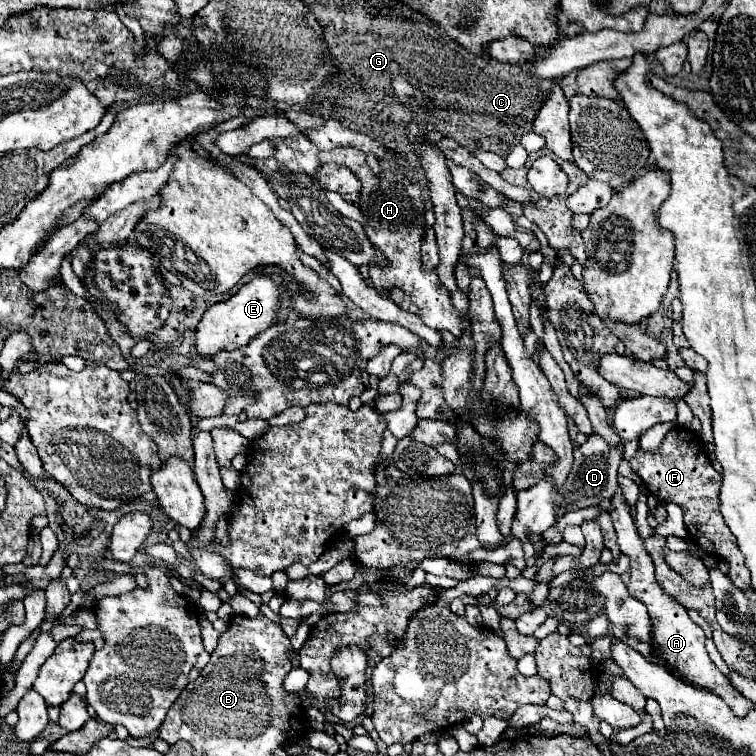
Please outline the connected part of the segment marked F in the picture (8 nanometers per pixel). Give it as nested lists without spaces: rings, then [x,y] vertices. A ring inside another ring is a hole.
[[[684,428],[670,430],[658,452],[644,452],[638,448],[634,458],[630,458],[632,470],[642,478],[646,484],[648,492],[656,496],[658,500],[674,502],[682,508],[684,512],[684,524],[688,528],[688,538],[694,542],[704,554],[716,556],[728,562],[730,566],[730,580],[740,588],[740,590],[750,590],[750,574],[748,568],[744,566],[744,556],[740,554],[736,546],[734,534],[728,530],[722,514],[720,514],[720,484],[722,476],[714,470],[710,458],[704,452],[704,444],[694,432],[688,432]]]

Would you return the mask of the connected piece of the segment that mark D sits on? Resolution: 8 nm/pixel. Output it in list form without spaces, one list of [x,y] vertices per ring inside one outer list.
[[[592,434],[586,444],[574,450],[574,464],[562,488],[556,490],[552,480],[544,478],[536,486],[518,492],[518,510],[512,520],[512,536],[524,544],[526,540],[530,540],[528,534],[542,534],[554,524],[556,510],[572,512],[572,510],[580,510],[588,506],[598,506],[602,500],[612,498],[618,486],[616,474],[618,474],[618,464],[622,460],[620,456],[622,456],[620,450],[616,450],[614,446],[608,446],[598,434]]]

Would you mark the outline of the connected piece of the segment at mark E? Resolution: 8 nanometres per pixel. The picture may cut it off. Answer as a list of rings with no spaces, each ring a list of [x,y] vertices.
[[[256,276],[246,286],[242,286],[232,298],[226,302],[218,302],[210,306],[204,316],[200,318],[194,334],[194,348],[198,356],[210,358],[220,350],[236,350],[244,344],[248,344],[256,334],[266,330],[276,322],[278,314],[278,296],[282,292],[282,286],[276,284],[268,276]]]

